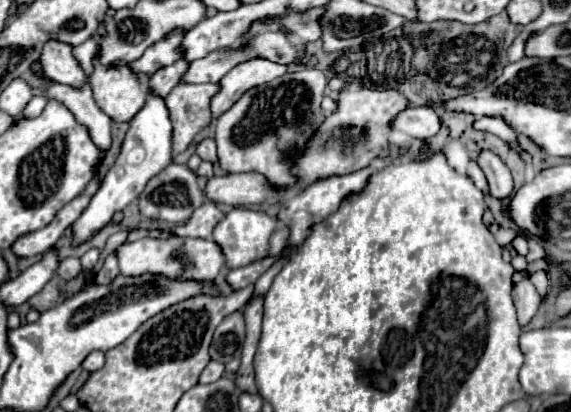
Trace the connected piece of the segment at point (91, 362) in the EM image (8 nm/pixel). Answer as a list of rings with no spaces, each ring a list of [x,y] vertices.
[[[92,352],[84,362],[82,362],[82,368],[86,372],[96,372],[104,366],[104,352]]]

